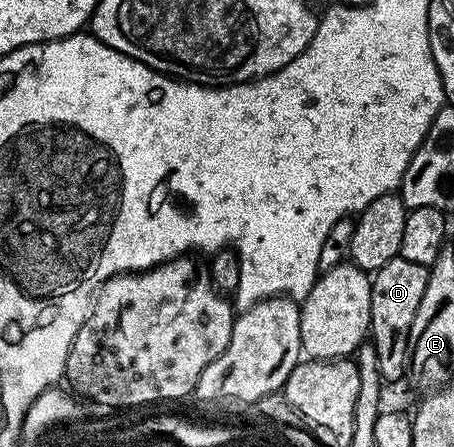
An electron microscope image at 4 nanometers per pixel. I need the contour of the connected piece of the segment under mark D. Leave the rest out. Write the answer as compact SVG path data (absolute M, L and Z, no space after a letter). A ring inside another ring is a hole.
M396 257L385 261L385 265L374 272L369 297L369 342L376 349L377 369L383 383L395 382L408 374L413 317L417 317L417 308L421 306L421 297L425 294L425 281L429 281L427 268L417 265L417 261Z

